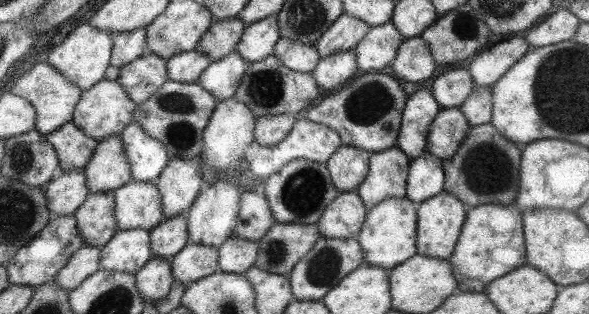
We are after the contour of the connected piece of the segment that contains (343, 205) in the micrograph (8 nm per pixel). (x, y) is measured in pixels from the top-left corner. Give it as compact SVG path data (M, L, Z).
M340 192L321 212L316 226L319 235L326 238L355 238L365 219L365 206L359 194Z

